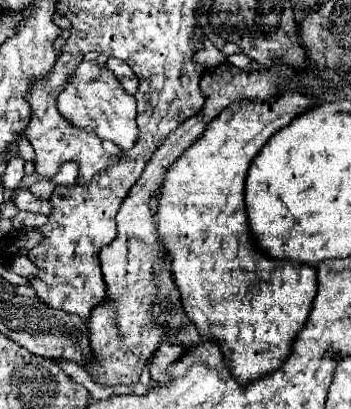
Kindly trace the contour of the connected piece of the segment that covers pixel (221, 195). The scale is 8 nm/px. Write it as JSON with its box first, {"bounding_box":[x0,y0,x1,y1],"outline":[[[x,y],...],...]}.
{"bounding_box":[157,93,317,385],"outline":[[[287,93],[281,99],[277,99],[275,103],[261,103],[261,105],[241,105],[241,109],[233,109],[233,113],[225,113],[225,117],[217,117],[217,121],[213,121],[213,125],[209,125],[209,129],[203,133],[201,141],[193,143],[167,171],[163,187],[161,187],[161,197],[159,197],[159,211],[157,211],[157,231],[161,235],[161,245],[167,253],[167,257],[171,259],[171,275],[173,281],[177,283],[177,289],[181,293],[181,305],[183,311],[187,313],[189,321],[197,327],[199,335],[203,341],[217,341],[217,345],[221,347],[221,353],[225,357],[225,363],[233,375],[233,379],[241,385],[249,385],[269,373],[275,373],[277,369],[281,369],[281,363],[289,357],[291,345],[297,337],[297,333],[303,329],[307,315],[311,311],[311,303],[315,299],[315,291],[317,291],[317,273],[313,267],[309,265],[297,265],[293,261],[275,261],[269,259],[267,255],[263,255],[261,251],[255,249],[253,241],[251,241],[251,233],[249,233],[249,225],[247,225],[247,215],[245,215],[245,177],[247,177],[247,169],[253,161],[253,157],[261,151],[261,147],[267,143],[267,139],[277,133],[279,129],[283,129],[285,125],[289,125],[289,121],[293,121],[293,117],[297,117],[299,113],[303,113],[309,105],[313,105],[311,99],[307,99],[305,95],[297,95],[297,93]]]}

